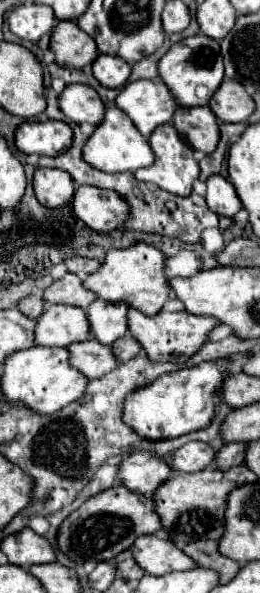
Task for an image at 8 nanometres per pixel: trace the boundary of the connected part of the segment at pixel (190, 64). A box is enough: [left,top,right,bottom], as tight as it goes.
[158,35,224,107]

